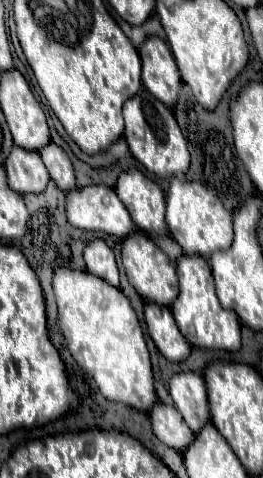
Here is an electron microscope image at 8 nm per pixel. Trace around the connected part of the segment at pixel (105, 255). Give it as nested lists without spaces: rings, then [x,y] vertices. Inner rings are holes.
[[[91,240],[85,246],[85,264],[87,264],[87,272],[103,278],[113,286],[119,286],[119,270],[117,270],[115,254],[105,240]]]

